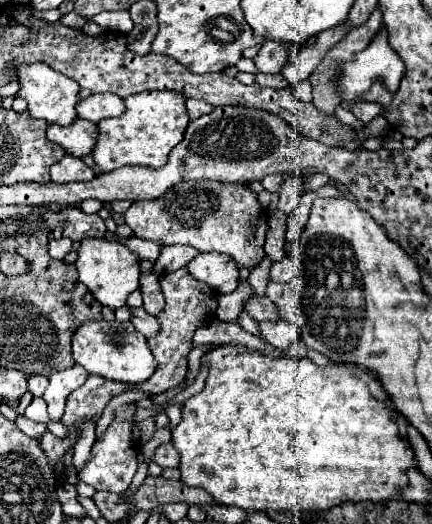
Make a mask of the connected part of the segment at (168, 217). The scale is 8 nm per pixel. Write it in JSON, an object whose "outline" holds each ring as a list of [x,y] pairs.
{"outline":[[[186,180],[156,200],[136,200],[124,220],[138,238],[158,244],[186,244],[198,252],[230,254],[242,268],[254,268],[266,254],[266,212],[248,184],[222,184],[216,180]]]}

